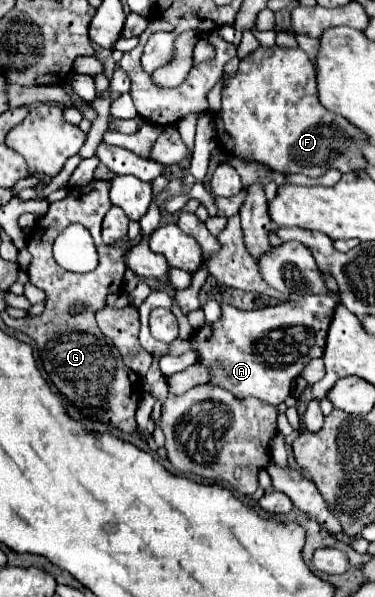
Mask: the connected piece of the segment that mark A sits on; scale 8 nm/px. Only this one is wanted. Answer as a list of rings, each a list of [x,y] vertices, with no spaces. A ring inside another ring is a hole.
[[[152,290],[148,294],[148,298],[142,302],[139,307],[140,328],[138,339],[140,344],[152,352],[152,354],[182,354],[188,352],[188,348],[196,348],[196,358],[198,364],[210,366],[210,382],[218,384],[220,388],[226,388],[228,392],[232,392],[238,398],[246,398],[246,396],[254,396],[262,402],[268,402],[272,406],[278,406],[280,402],[284,402],[288,396],[292,396],[292,380],[296,380],[302,372],[302,368],[314,360],[320,358],[324,352],[324,344],[326,344],[326,332],[328,332],[328,324],[332,318],[332,308],[336,308],[338,300],[332,300],[328,296],[312,296],[312,298],[294,298],[290,302],[284,302],[280,306],[274,308],[260,308],[260,310],[240,310],[232,304],[222,304],[222,316],[218,322],[206,322],[202,328],[198,328],[190,338],[182,340],[178,338],[176,342],[168,344],[160,344],[158,340],[154,340],[150,336],[149,316],[150,312],[158,306],[162,308],[170,308],[172,306],[172,298],[162,292],[162,290]],[[290,326],[304,326],[306,330],[282,330],[282,328],[290,328]]]

